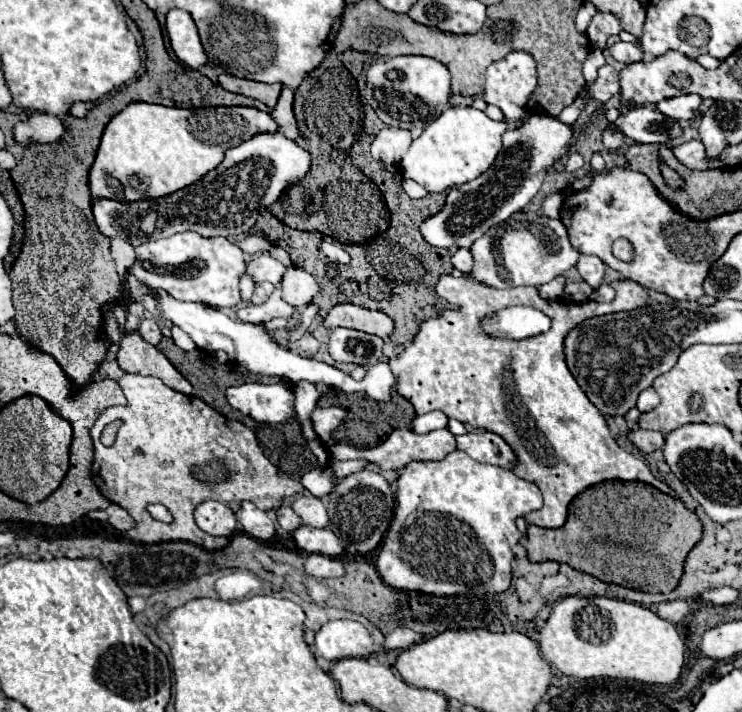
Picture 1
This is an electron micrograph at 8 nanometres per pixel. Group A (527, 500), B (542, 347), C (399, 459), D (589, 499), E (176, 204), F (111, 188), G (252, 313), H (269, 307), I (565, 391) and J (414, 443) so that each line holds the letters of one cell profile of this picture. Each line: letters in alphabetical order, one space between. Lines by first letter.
A
B I
C J
D
E
F
G H

